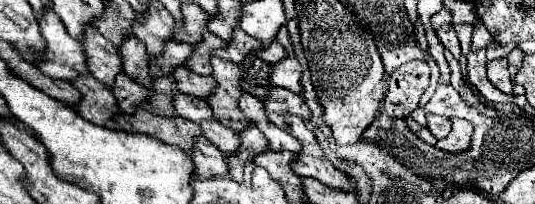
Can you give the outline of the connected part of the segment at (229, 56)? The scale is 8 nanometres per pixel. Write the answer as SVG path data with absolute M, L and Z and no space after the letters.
M241 27L233 29L233 35L235 35L235 37L233 37L233 43L229 43L227 49L217 49L217 51L215 51L217 57L239 65L239 63L245 61L245 57L247 57L249 53L255 53L255 51L259 51L259 49L265 47L261 41L257 41L257 39L253 39L253 37L249 37L249 35L245 35L245 31L241 31Z

